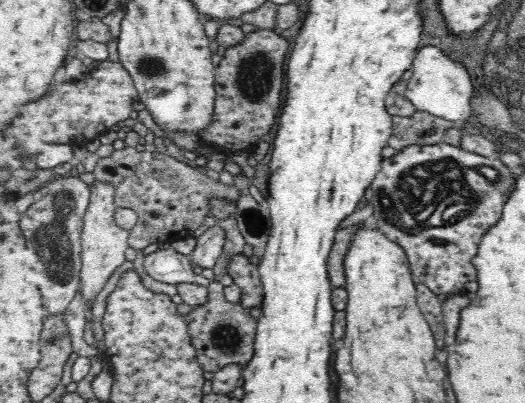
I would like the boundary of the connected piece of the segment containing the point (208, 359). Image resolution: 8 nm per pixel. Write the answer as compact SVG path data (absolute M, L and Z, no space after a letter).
M215 279L209 282L207 290L208 302L194 306L194 310L183 316L202 371L216 373L229 365L248 365L254 354L257 319L240 309L240 304L227 302L224 286Z

